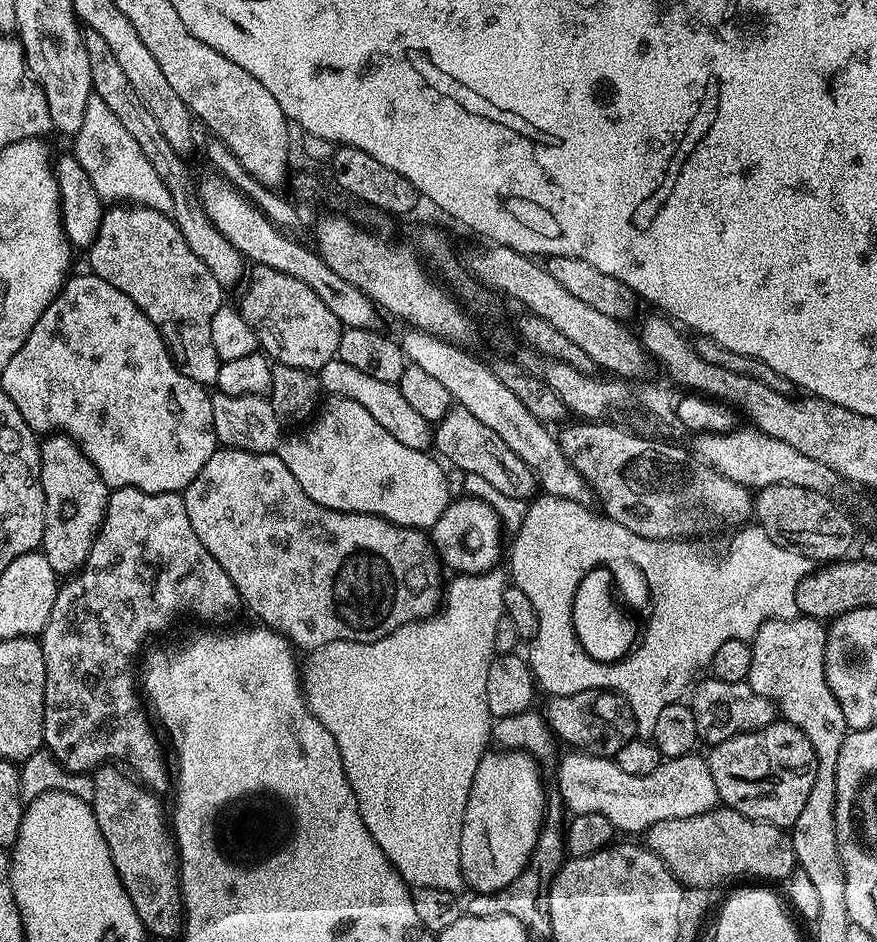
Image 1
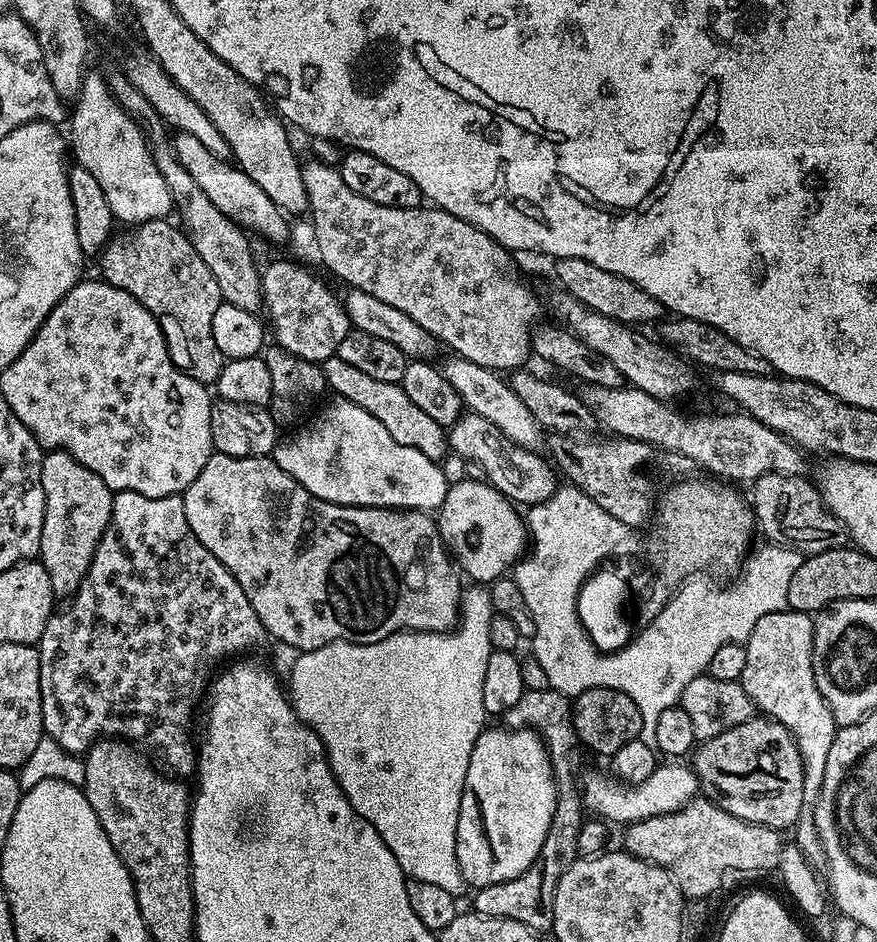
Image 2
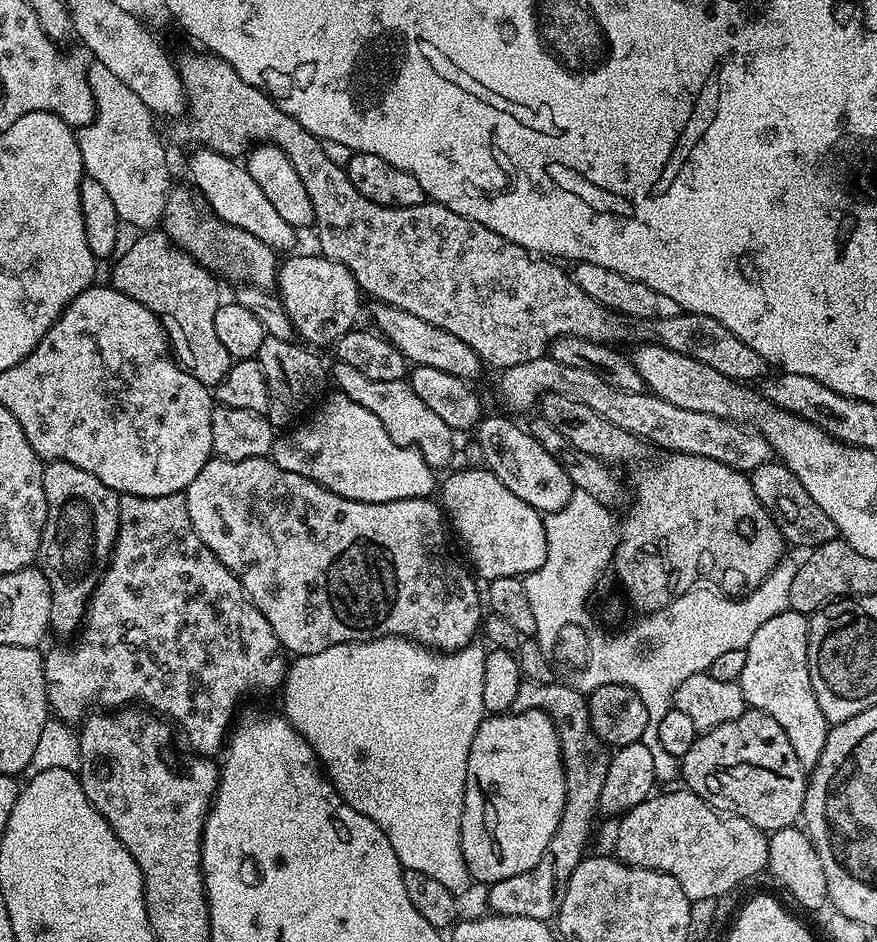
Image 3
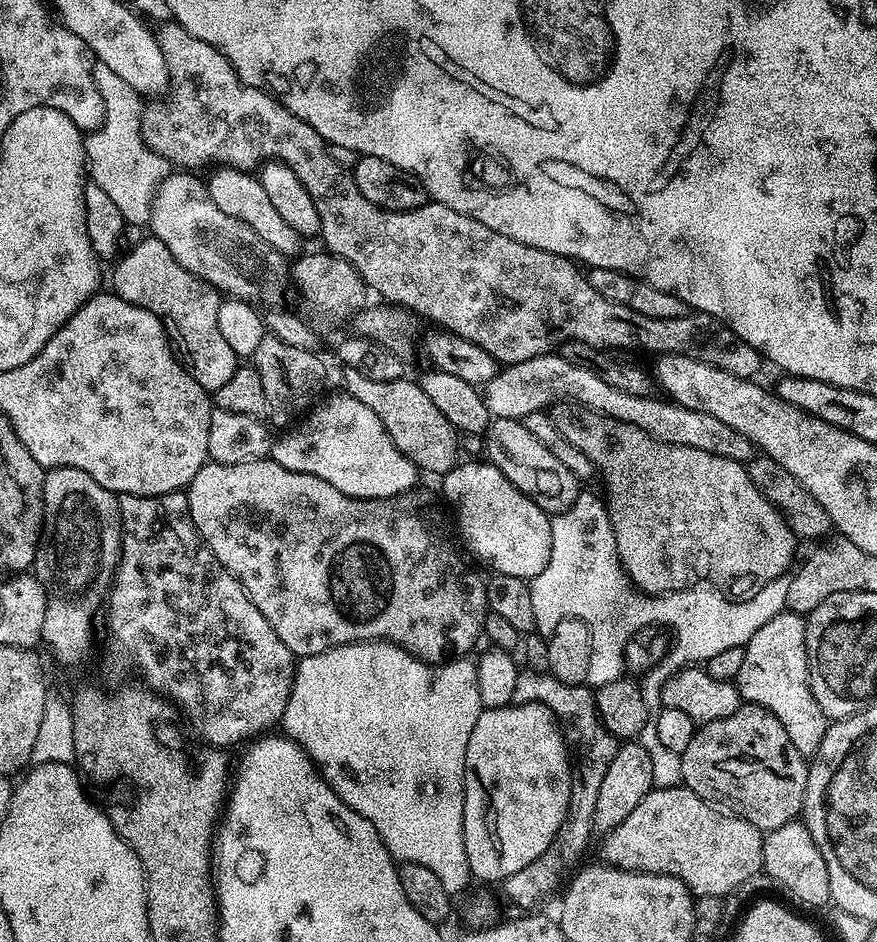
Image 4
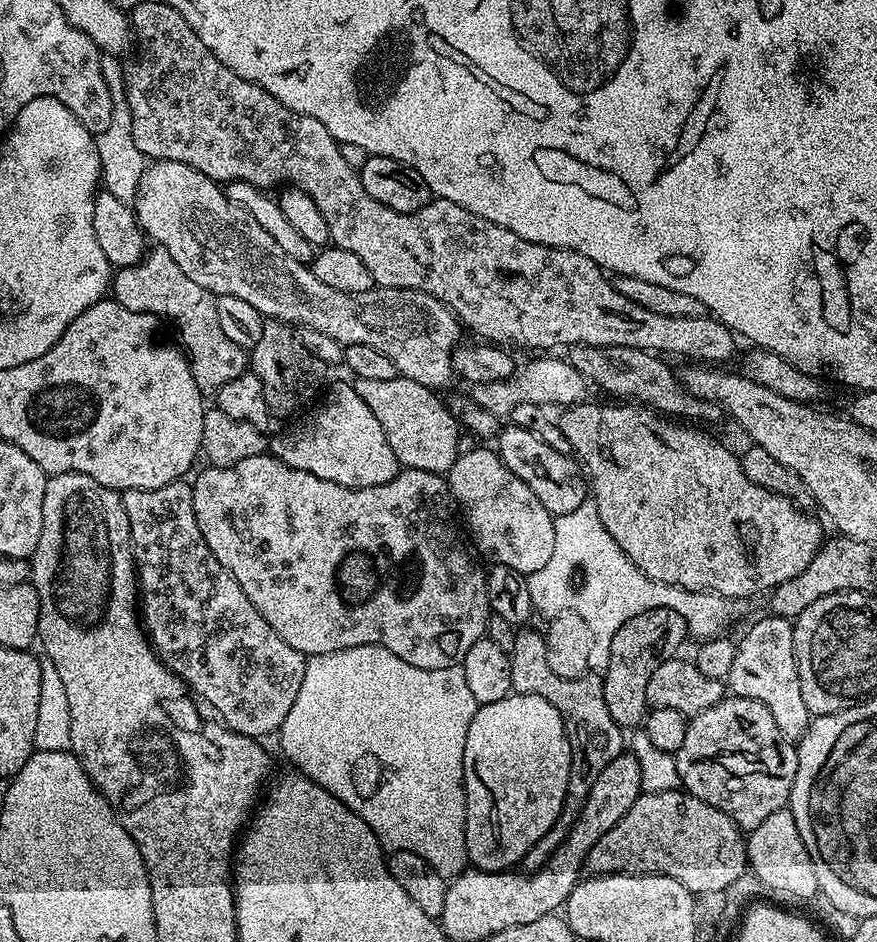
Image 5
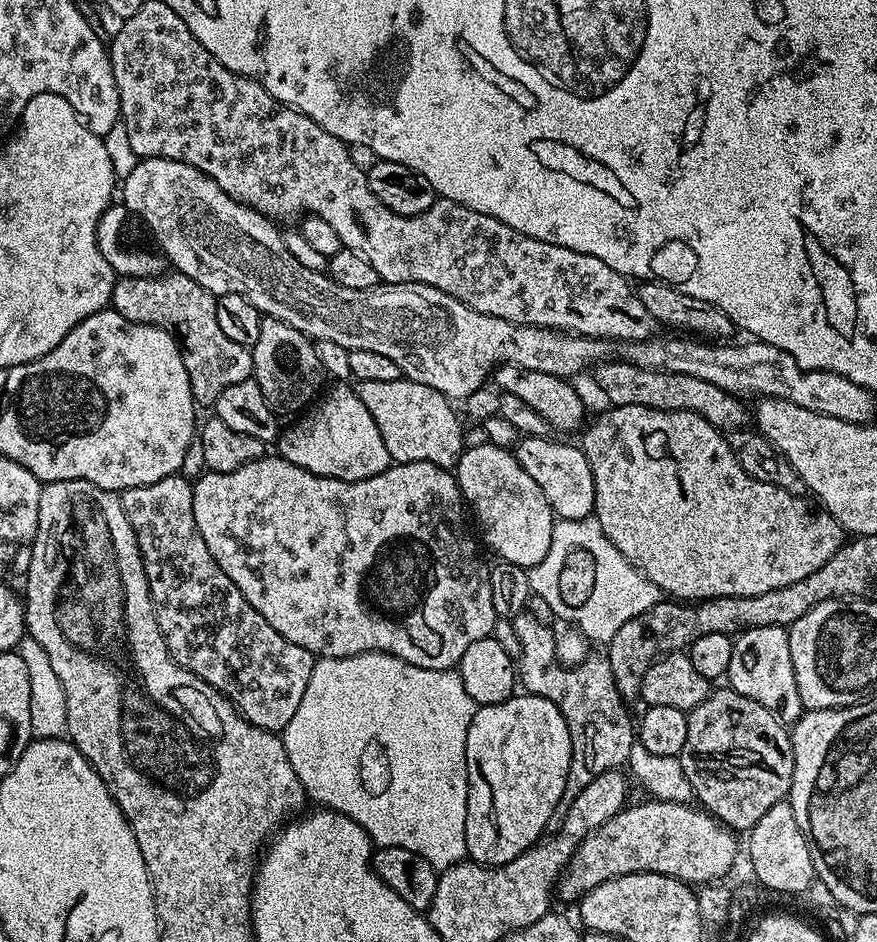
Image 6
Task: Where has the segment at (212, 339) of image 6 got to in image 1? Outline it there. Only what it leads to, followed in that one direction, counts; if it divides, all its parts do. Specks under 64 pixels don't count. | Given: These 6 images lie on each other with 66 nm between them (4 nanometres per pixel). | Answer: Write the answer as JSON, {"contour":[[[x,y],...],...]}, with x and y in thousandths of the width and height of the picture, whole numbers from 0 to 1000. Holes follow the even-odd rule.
{"contour":[[[133,215],[120,224],[112,253],[98,272],[104,292],[139,308],[176,342],[205,395],[227,408],[245,409],[253,383],[239,363],[239,341],[257,322],[257,311],[235,278],[212,261],[212,253],[195,229],[157,217]]]}

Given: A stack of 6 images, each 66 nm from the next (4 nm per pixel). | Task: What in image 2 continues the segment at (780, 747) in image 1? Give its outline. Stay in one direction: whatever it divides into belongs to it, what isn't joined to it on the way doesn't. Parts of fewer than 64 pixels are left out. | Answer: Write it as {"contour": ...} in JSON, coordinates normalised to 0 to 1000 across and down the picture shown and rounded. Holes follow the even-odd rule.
{"contour":[[[859,762],[802,787],[792,795],[792,803],[794,825],[813,854],[856,875],[886,881],[906,876],[914,860],[917,823],[914,800],[896,771],[886,764]]]}

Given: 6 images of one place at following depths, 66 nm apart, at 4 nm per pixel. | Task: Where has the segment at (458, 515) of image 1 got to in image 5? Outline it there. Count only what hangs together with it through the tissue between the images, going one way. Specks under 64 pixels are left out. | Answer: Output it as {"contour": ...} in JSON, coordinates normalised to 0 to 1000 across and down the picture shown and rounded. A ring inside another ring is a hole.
{"contour":[[[547,473],[552,476],[538,476],[526,479],[525,483],[520,485],[518,495],[509,503],[511,512],[511,521],[519,534],[522,536],[522,544],[529,547],[529,552],[534,555],[534,561],[538,564],[538,569],[543,572],[543,577],[558,590],[558,596],[577,601],[582,605],[594,609],[605,609],[618,605],[618,601],[623,601],[623,596],[627,592],[627,587],[632,584],[632,549],[628,544],[623,541],[623,537],[618,537],[618,533],[613,533],[613,529],[609,525],[609,520],[604,520],[604,516],[600,516],[600,512],[595,512],[595,507],[591,507],[591,503],[586,503],[572,490],[569,479],[559,477],[556,473]]]}

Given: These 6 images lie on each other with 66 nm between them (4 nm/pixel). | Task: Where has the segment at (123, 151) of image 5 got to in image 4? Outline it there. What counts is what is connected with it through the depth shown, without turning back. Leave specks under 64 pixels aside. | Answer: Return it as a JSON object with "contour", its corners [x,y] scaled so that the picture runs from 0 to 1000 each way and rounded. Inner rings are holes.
{"contour":[[[109,64],[107,70],[107,87],[121,113],[121,125],[113,138],[101,141],[97,148],[97,167],[104,192],[115,197],[129,211],[130,219],[138,224],[145,239],[168,239],[173,225],[174,206],[179,196],[195,186],[196,175],[166,156],[161,146],[164,111],[161,100],[115,64]]]}

